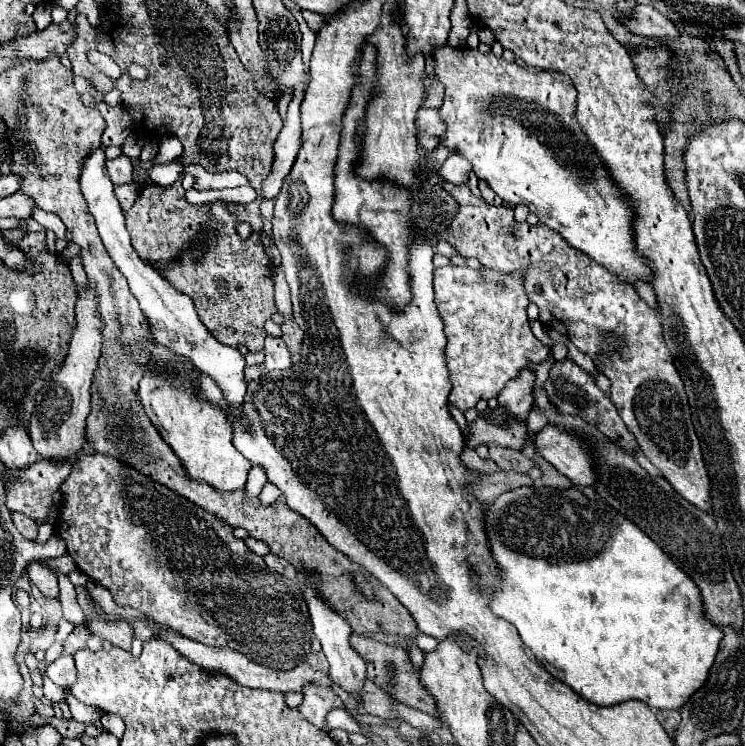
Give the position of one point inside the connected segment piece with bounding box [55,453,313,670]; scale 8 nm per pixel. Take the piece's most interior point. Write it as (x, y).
(154, 550)

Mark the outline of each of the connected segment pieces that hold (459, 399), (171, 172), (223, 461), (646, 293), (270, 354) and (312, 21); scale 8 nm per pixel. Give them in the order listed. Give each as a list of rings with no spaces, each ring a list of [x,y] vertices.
[[[469,266],[435,268],[435,306],[447,336],[445,358],[453,384],[449,400],[461,412],[475,408],[479,400],[495,398],[515,378],[517,370],[523,366],[535,370],[549,354],[549,348],[529,328],[525,312],[529,298],[521,280],[523,274],[501,274],[489,268],[481,272]]]
[[[175,158],[173,162],[169,164],[153,164],[151,170],[149,170],[149,178],[155,182],[155,184],[161,184],[161,186],[169,186],[177,180],[177,176],[181,176],[183,172],[183,166],[181,166],[181,158]]]
[[[183,364],[173,366],[147,366],[145,376],[139,384],[139,398],[145,406],[147,416],[157,426],[165,442],[173,446],[175,454],[181,458],[187,474],[193,480],[205,480],[223,492],[241,490],[247,480],[251,462],[233,446],[233,428],[225,410],[207,402],[197,388],[199,372],[197,368],[187,368]]]
[[[639,282],[639,286],[637,286],[637,294],[657,312],[657,296],[655,296],[655,292],[651,290],[651,286],[649,284],[645,284],[645,282]]]
[[[267,336],[265,338],[265,370],[271,372],[271,370],[287,370],[291,366],[291,356],[289,356],[289,350],[285,346],[285,342],[281,338],[273,338],[273,336]]]
[[[301,10],[303,12],[303,18],[307,22],[307,26],[317,34],[319,28],[325,24],[325,14],[319,14],[319,12],[309,12],[309,10]]]

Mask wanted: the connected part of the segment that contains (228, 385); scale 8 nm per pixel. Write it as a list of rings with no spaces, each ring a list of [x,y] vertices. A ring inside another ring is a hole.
[[[93,150],[93,154],[89,154],[89,158],[85,158],[85,166],[81,170],[81,192],[83,192],[83,196],[89,204],[89,210],[97,222],[99,236],[101,236],[109,256],[113,258],[113,262],[117,264],[121,274],[127,278],[133,296],[141,304],[141,310],[149,322],[153,338],[167,350],[173,350],[175,354],[187,358],[193,366],[197,366],[207,376],[211,376],[217,382],[217,386],[221,388],[231,412],[235,416],[241,416],[243,414],[243,398],[247,392],[247,382],[245,382],[245,374],[243,374],[243,368],[245,368],[243,354],[237,348],[225,346],[219,340],[215,340],[209,334],[209,330],[203,326],[203,322],[199,320],[191,298],[177,292],[169,282],[165,282],[163,276],[159,276],[151,266],[143,264],[141,258],[137,258],[137,254],[129,242],[121,206],[119,206],[117,198],[113,196],[113,184],[105,170],[105,152],[103,150]]]

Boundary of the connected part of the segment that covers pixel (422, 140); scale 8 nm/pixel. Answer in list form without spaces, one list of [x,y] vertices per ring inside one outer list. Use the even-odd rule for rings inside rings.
[[[421,108],[415,118],[417,138],[421,148],[433,152],[441,144],[441,136],[445,134],[445,124],[437,108]]]

